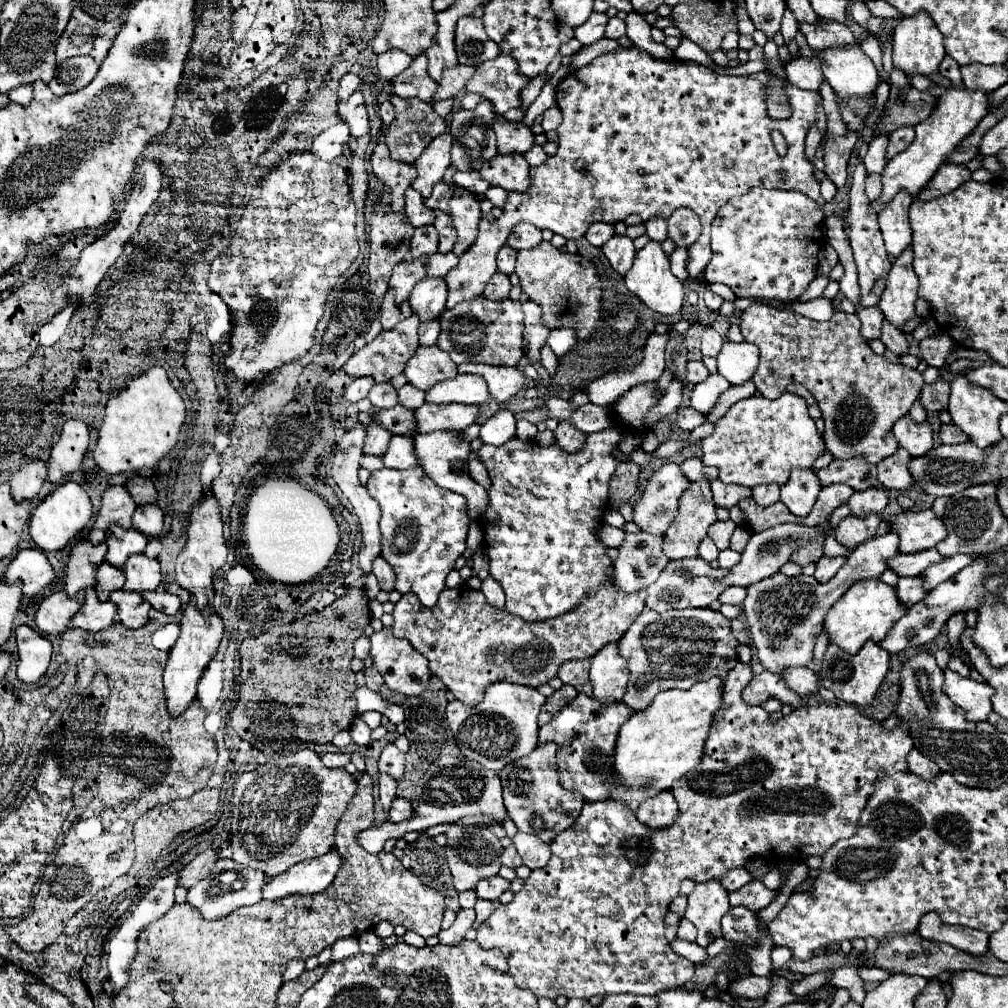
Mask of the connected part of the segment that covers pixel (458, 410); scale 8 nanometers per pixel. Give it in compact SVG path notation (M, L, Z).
M422 404L416 408L416 430L414 432L434 432L434 430L464 430L478 418L478 406L462 404Z

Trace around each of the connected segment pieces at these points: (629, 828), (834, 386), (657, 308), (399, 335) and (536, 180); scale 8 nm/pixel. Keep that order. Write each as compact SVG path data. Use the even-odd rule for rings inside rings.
M738 662L730 674L726 676L724 682L724 700L722 700L722 708L720 712L716 712L714 722L712 722L712 730L708 732L708 740L704 744L704 756L700 762L700 768L694 768L692 772L684 774L680 780L676 780L676 784L672 784L672 794L678 802L678 818L676 824L672 824L672 828L660 828L660 830L652 830L652 828L642 828L642 824L638 822L638 818L634 816L632 810L628 810L628 806L622 800L598 800L598 802L586 802L578 820L564 832L560 832L556 836L556 840L550 844L552 848L552 858L546 864L546 868L540 870L532 870L530 878L524 882L522 890L518 894L514 894L514 900L510 904L500 904L500 908L496 908L492 912L492 916L480 924L478 928L478 944L482 948L498 948L504 958L510 964L510 974L516 982L518 988L528 988L536 998L550 998L556 1000L558 996L566 996L566 998L592 998L596 994L608 996L608 994L620 994L620 992L630 992L630 994L658 994L666 988L678 988L684 986L692 976L694 976L694 964L678 954L672 952L666 936L664 936L664 916L670 910L670 902L676 898L676 894L680 892L680 882L690 878L696 882L708 882L708 880L718 880L722 874L726 874L730 868L742 868L750 858L754 856L782 856L784 860L790 862L800 862L806 860L810 856L824 856L828 852L828 848L832 848L840 838L850 838L856 834L858 828L858 820L860 820L860 812L864 810L864 804L868 802L868 796L874 792L874 782L882 776L882 774L896 774L896 772L906 772L908 770L908 762L906 756L908 752L914 748L914 742L910 738L910 734L906 730L902 730L902 718L898 718L898 724L894 730L884 728L884 722L878 722L874 718L868 718L864 714L858 712L856 706L852 704L818 704L818 706L810 706L810 708L796 708L792 714L784 716L778 722L770 720L770 714L764 712L762 706L752 706L752 704L744 704L740 692L744 690L744 686L752 680L752 670L750 666Z
M752 304L742 312L740 328L746 342L760 348L760 366L752 382L764 398L778 398L790 382L800 382L816 398L826 422L824 442L834 458L862 456L878 464L898 450L892 426L916 402L924 378L918 370L892 364L870 350L860 336L856 314L836 312L826 322L814 322L790 310Z
M648 242L642 250L636 252L634 266L626 272L624 282L626 282L626 288L634 296L638 296L654 312L660 312L660 314L676 314L682 308L684 284L676 276L672 276L672 272L670 272L670 260L662 252L660 242Z
M412 314L410 318L400 320L392 330L382 330L372 342L368 342L364 348L352 354L352 358L344 364L344 372L350 378L360 378L360 376L372 376L378 384L380 382L390 382L394 376L402 374L406 362L414 356L418 348L418 316Z
M632 46L632 48L616 48L616 52L608 52L608 54L602 54L598 56L596 60L592 60L590 64L586 64L584 68L578 68L578 70L572 70L556 88L556 106L560 108L562 112L562 122L560 126L556 128L558 132L558 152L554 156L550 156L544 164L540 166L534 166L530 168L530 186L524 194L518 194L518 192L510 192L508 198L506 198L506 204L502 208L502 216L496 218L496 220L480 220L480 234L474 242L474 246L460 256L460 262L456 268L452 268L452 272L448 272L446 276L446 282L448 282L448 304L446 308L454 308L458 302L462 300L474 300L478 296L482 296L484 292L484 286L488 284L488 280L492 278L492 274L496 272L496 254L498 250L506 244L506 238L510 236L510 230L526 220L530 224L534 224L536 228L540 230L552 230L554 234L560 234L564 238L582 238L588 230L590 224L594 222L608 222L608 224L618 224L622 222L626 216L630 214L638 214L642 218L642 222L646 224L650 218L670 218L672 212L676 208L690 208L694 210L698 216L700 216L700 222L702 222L702 234L700 238L688 248L688 260L686 260L686 270L688 270L688 278L694 280L698 278L708 260L710 260L710 224L718 212L720 206L724 206L728 200L736 198L736 196L742 196L744 192L748 192L752 186L754 188L780 188L780 190L798 190L798 192L804 192L806 196L810 196L812 200L818 200L820 198L820 184L816 178L810 178L812 176L812 162L808 162L806 154L804 154L804 138L806 138L806 132L808 132L808 126L816 122L816 104L822 102L820 98L820 92L818 90L800 90L792 84L788 84L788 96L790 96L790 102L794 102L794 108L796 112L792 114L792 118L788 120L770 120L768 114L766 114L766 102L764 102L764 86L768 82L768 74L766 72L758 72L758 74L750 74L750 76L726 76L726 74L716 74L710 66L702 66L702 64L696 64L696 62L684 62L684 60L656 60L652 58L648 52ZM772 130L780 130L786 138L786 144L788 144L788 152L786 156L778 156L776 154L776 148L772 144Z

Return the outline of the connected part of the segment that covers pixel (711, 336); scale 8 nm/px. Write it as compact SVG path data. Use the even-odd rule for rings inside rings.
M706 328L702 334L702 354L704 356L716 356L722 348L724 340L714 328Z

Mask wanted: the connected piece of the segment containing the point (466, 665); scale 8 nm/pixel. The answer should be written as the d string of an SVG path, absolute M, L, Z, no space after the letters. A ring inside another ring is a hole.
M462 586L440 592L434 608L422 608L414 594L404 594L392 612L392 632L396 638L406 638L428 660L430 672L446 684L456 700L474 706L492 682L506 680L538 688L554 678L564 662L592 658L604 644L624 636L628 626L644 610L644 604L646 592L626 594L620 588L614 592L606 586L600 592L592 592L592 596L584 596L572 612L550 620L526 622L504 608L490 606L480 590Z

